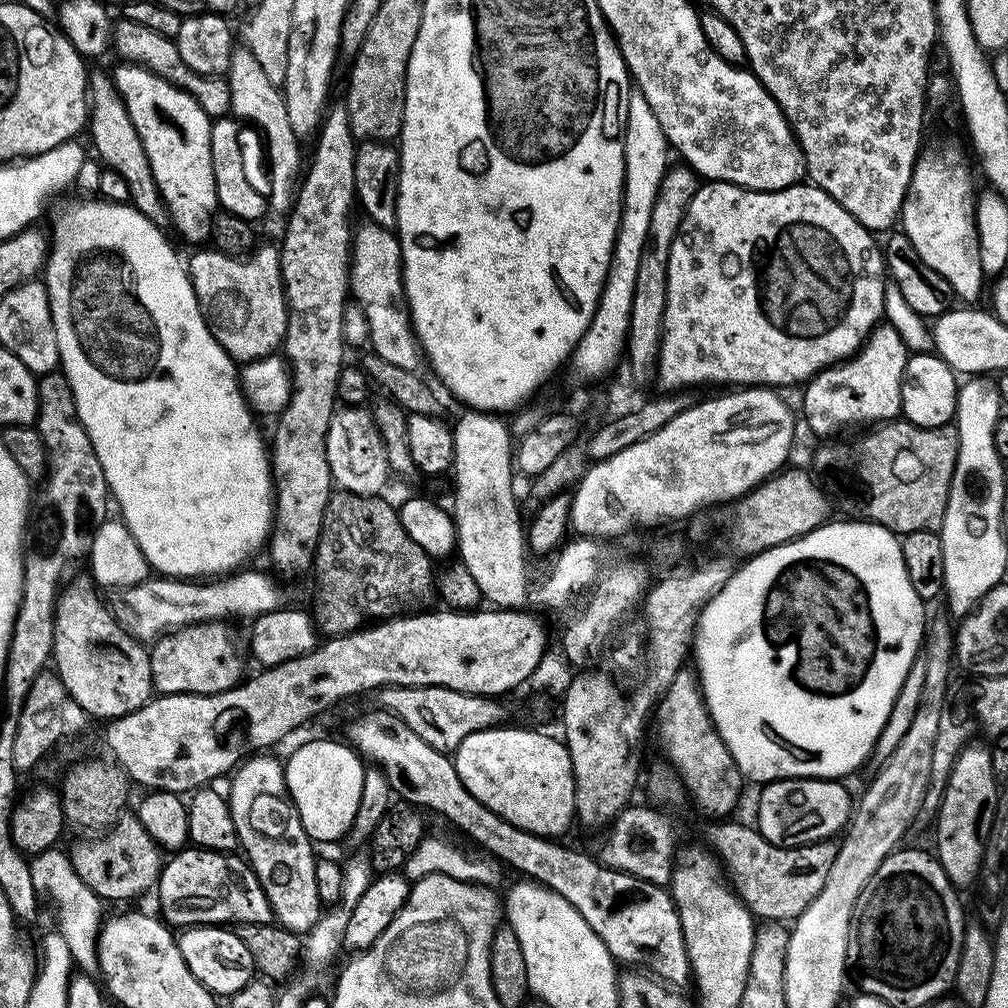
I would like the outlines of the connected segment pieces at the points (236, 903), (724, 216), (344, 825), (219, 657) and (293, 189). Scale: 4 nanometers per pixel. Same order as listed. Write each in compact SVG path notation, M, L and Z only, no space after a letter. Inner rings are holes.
M185 846L175 854L169 855L166 863L160 869L158 889L160 888L160 908L163 919L173 929L199 928L201 926L235 926L237 924L257 923L256 916L262 910L268 908L268 900L264 896L264 888L256 877L256 872L247 859L240 854L228 854Z
M714 180L704 182L699 185L682 218L682 226L672 243L670 250L670 266L668 267L668 297L664 307L664 328L660 332L660 357L656 360L656 370L658 381L665 393L671 394L681 390L696 390L699 384L728 384L724 386L780 386L776 384L797 384L803 385L812 379L817 372L824 371L825 368L832 367L833 364L839 364L853 356L864 347L865 340L872 335L874 329L881 323L884 313L884 288L886 285L886 269L882 255L881 245L876 244L877 237L858 223L857 220L841 206L829 192L824 192L811 182L797 182L791 184L789 188L783 188L777 192L756 192L753 188L742 188L738 184L727 184L724 180Z
M312 740L284 764L288 792L302 818L302 826L313 841L336 840L351 828L360 809L366 764L355 748L336 740Z
M224 622L189 624L159 637L150 648L153 689L165 696L183 692L213 696L241 683L244 668L236 661L236 648L226 625Z
M236 46L232 49L232 61L226 73L232 99L231 115L241 121L249 120L264 131L264 140L268 143L268 172L272 175L272 193L266 199L271 211L291 213L296 202L298 185L302 180L302 164L300 168L300 148L302 142L294 134L290 126L290 117L286 115L286 102L283 91L266 78L262 66L258 66L258 58L247 46Z

